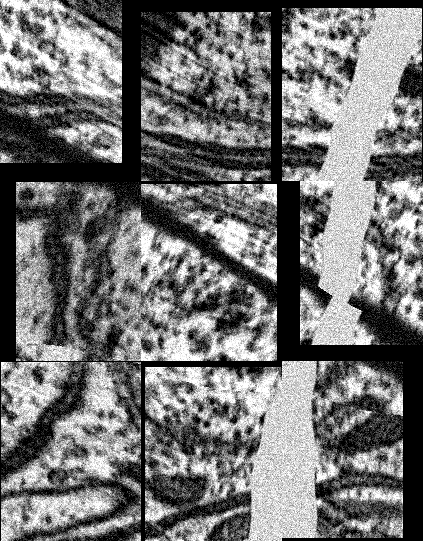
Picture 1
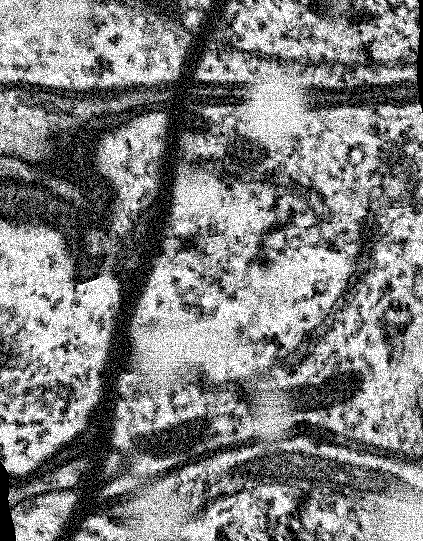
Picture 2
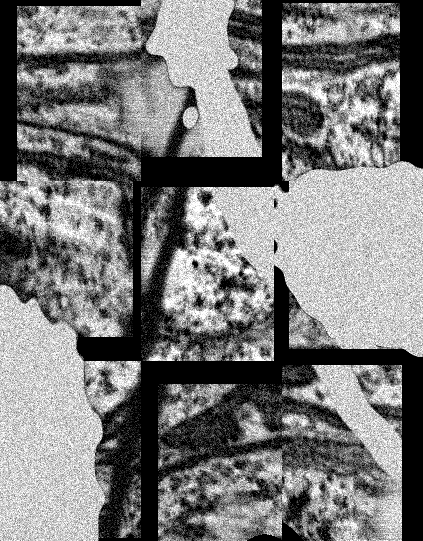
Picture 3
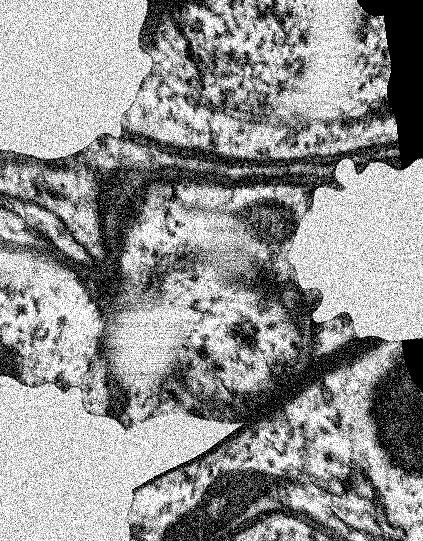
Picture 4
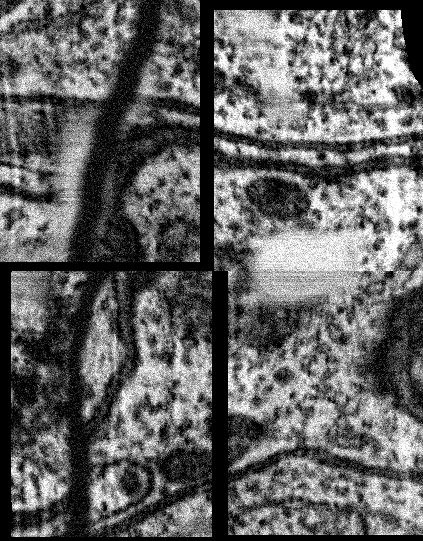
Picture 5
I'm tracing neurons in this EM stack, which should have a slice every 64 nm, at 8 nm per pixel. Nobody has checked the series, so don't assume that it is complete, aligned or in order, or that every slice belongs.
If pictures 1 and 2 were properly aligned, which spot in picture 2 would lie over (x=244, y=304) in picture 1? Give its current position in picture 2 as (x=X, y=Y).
(x=271, y=268)

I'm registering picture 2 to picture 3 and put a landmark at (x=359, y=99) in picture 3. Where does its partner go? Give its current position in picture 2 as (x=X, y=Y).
(x=326, y=143)

